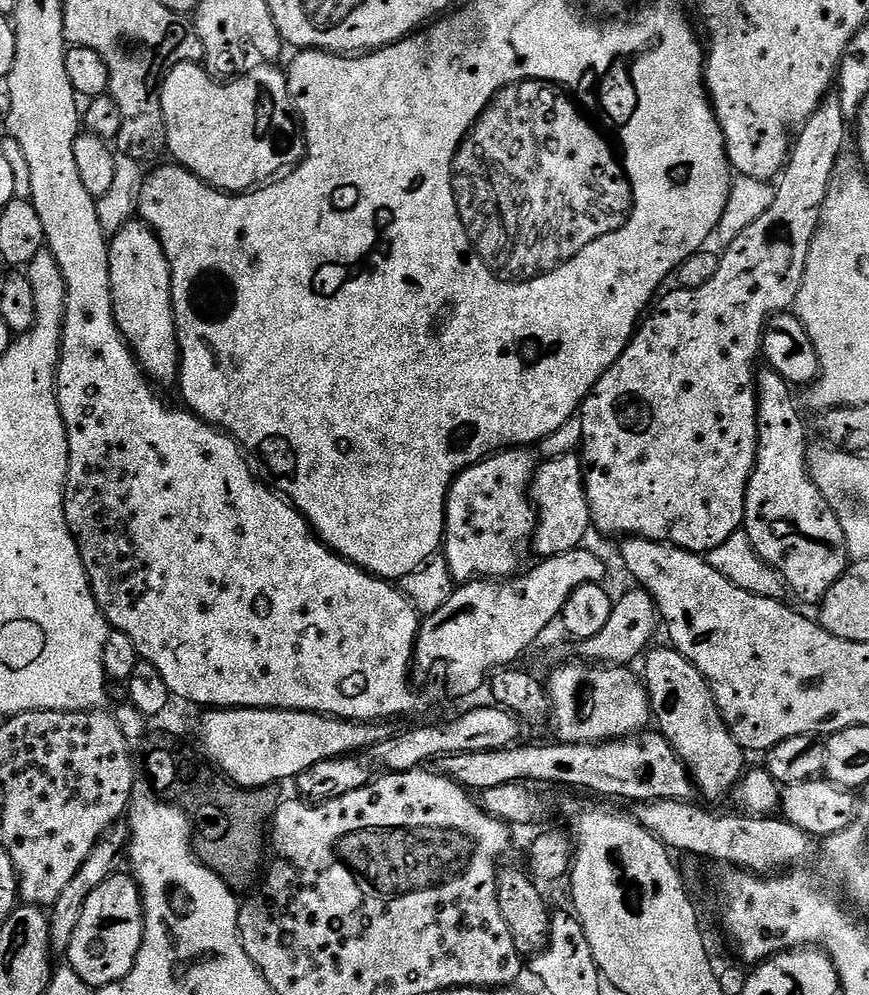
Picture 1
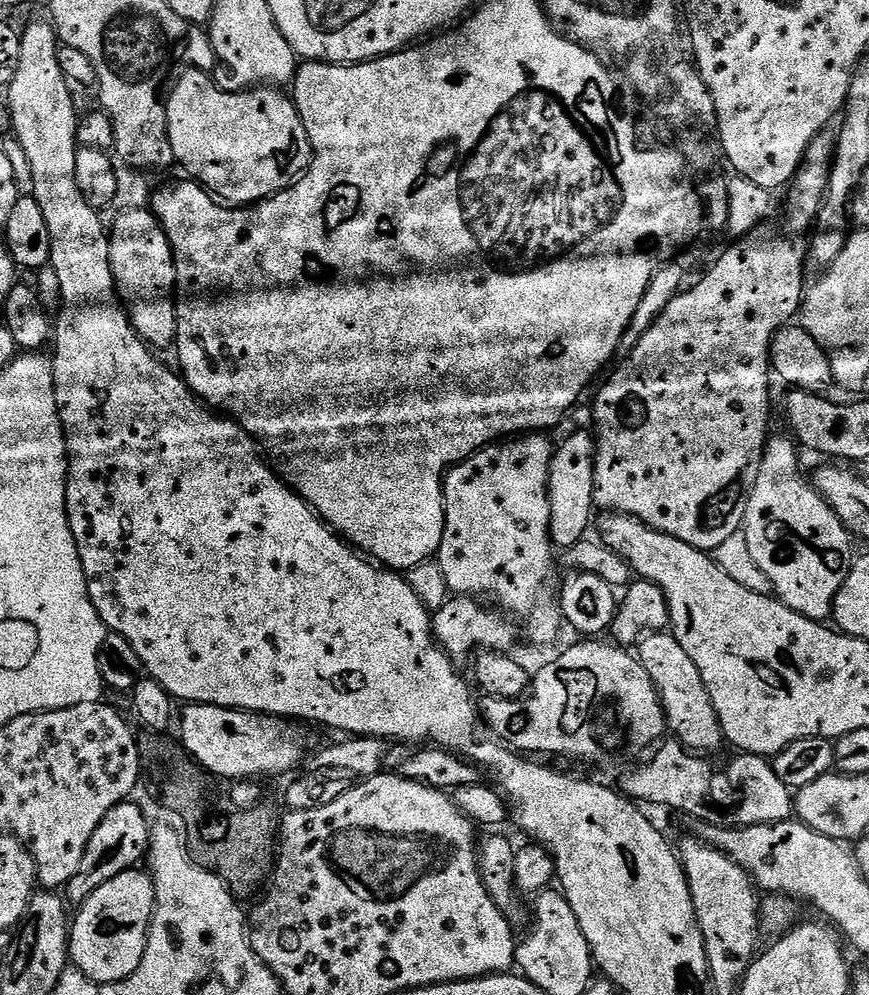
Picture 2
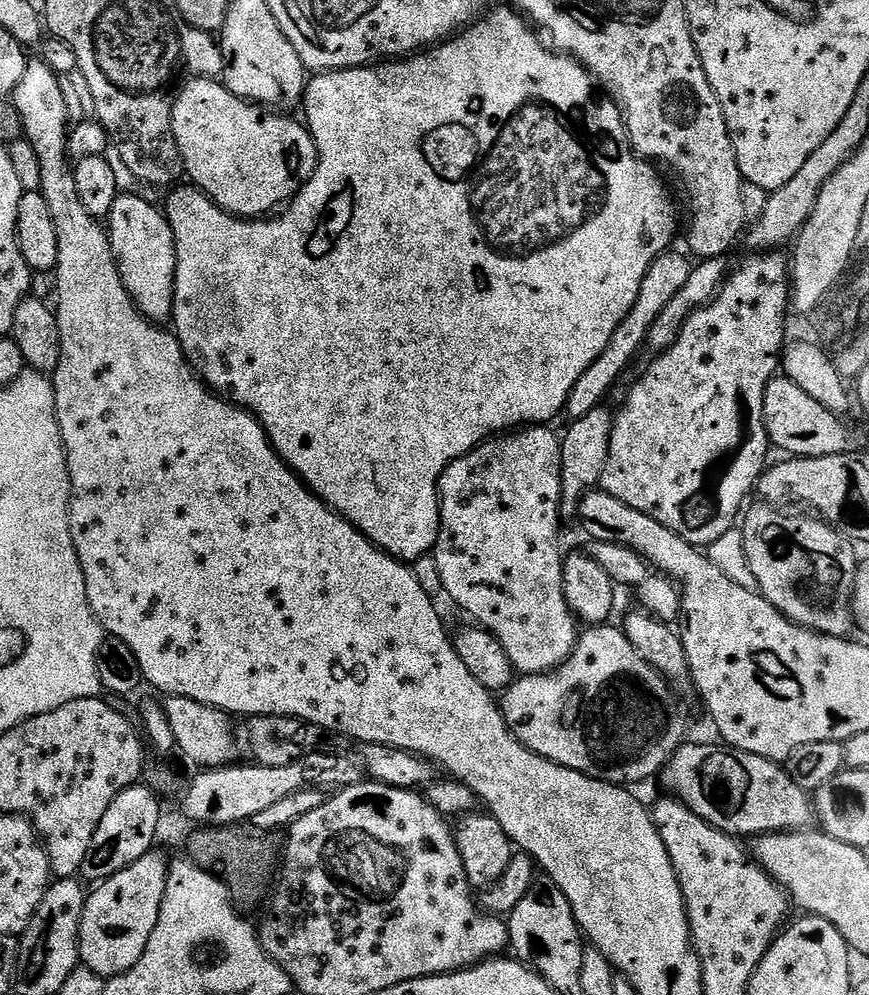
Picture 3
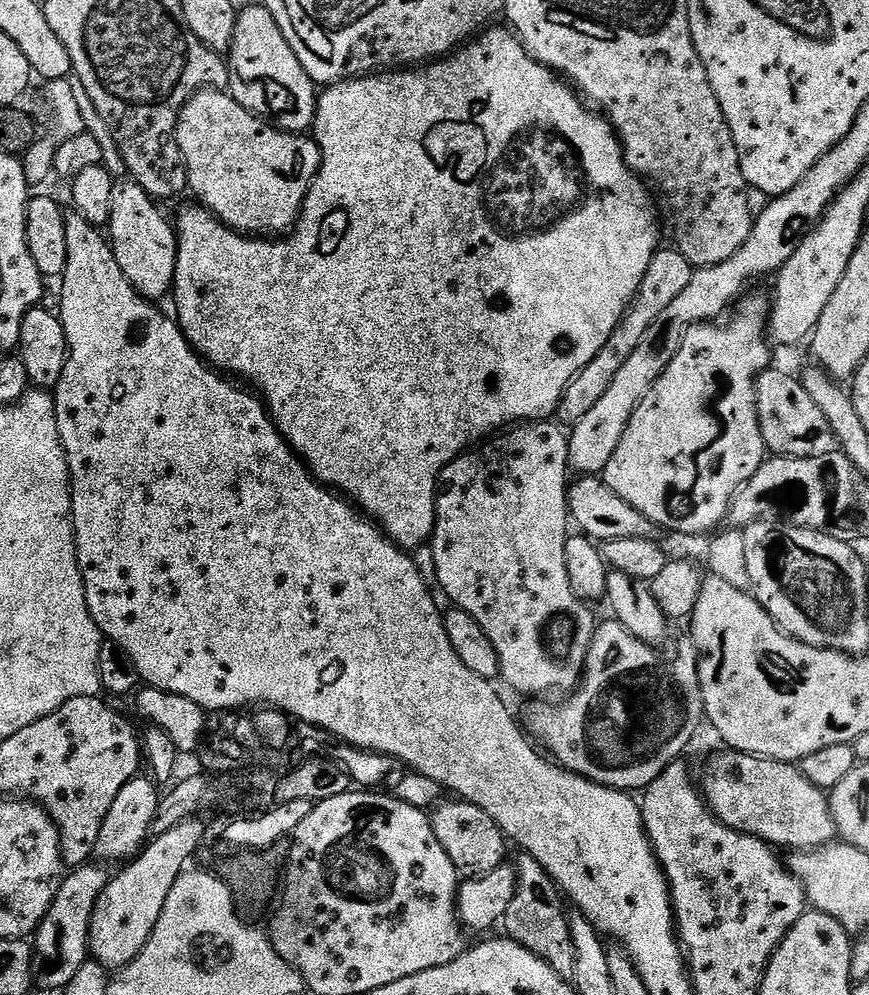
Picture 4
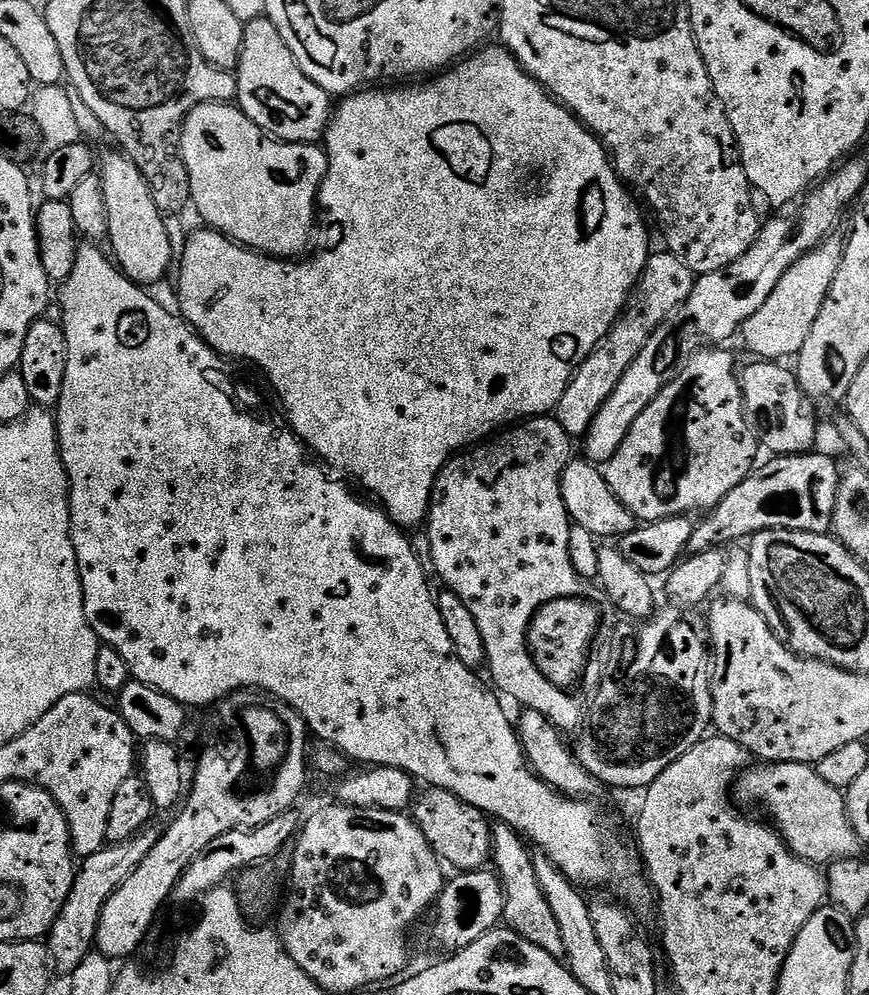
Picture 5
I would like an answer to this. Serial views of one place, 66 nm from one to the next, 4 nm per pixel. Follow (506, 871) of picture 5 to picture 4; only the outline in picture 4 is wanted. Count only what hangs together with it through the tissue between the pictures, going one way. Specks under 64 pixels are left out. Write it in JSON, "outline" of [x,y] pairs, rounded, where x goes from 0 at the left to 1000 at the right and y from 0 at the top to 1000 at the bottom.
{"outline":[[[598,856],[591,864],[594,873],[594,897],[591,907],[587,907],[587,915],[582,915],[578,926],[583,944],[600,949],[610,959],[624,963],[643,981],[657,983],[661,979],[661,943],[656,943],[654,921],[649,917],[650,902],[639,886],[619,870],[610,858]]]}

